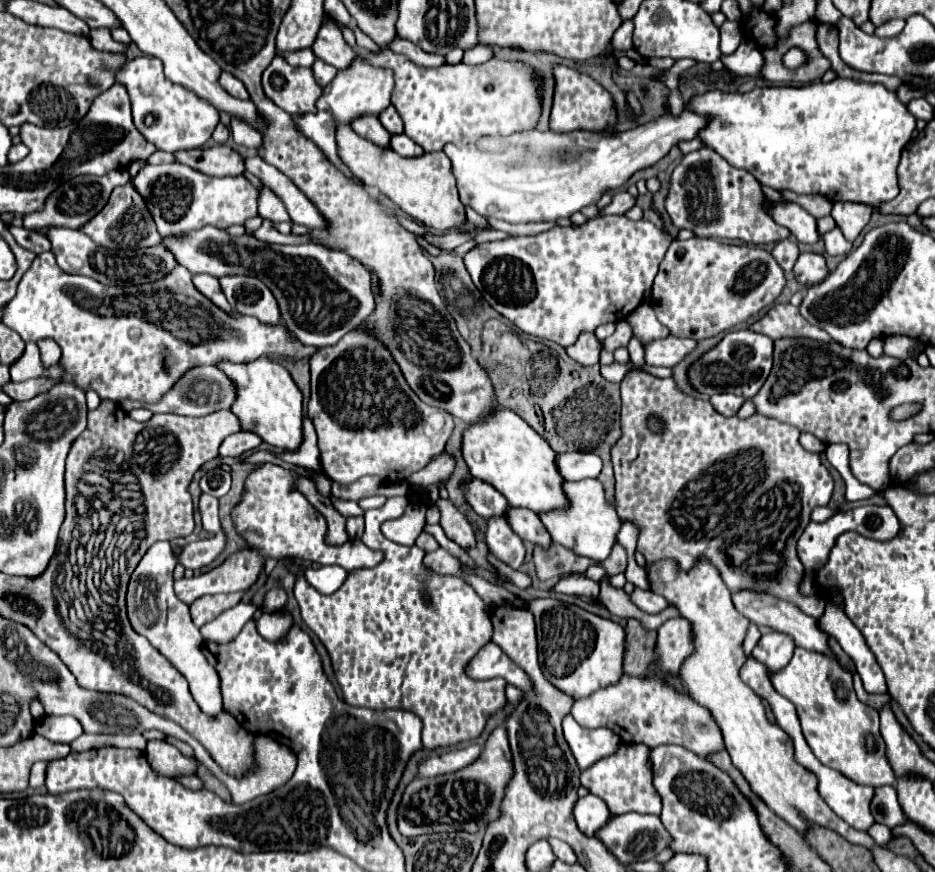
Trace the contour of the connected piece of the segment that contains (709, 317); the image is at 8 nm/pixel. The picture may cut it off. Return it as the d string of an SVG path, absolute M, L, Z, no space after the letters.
M694 236L670 244L654 278L652 308L672 336L704 340L746 322L764 306L770 306L784 284L782 268L764 248L722 244L712 238Z

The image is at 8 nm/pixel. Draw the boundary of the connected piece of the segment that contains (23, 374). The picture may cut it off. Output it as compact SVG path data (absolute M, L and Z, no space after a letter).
M26 343L25 350L20 356L20 360L16 360L16 364L10 366L10 376L12 382L24 382L36 376L42 376L46 370L40 364L40 352L36 343Z

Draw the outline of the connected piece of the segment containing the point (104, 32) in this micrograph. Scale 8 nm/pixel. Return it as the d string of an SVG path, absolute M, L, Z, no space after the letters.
M108 28L90 30L90 42L92 42L92 46L96 50L110 50L110 52L126 52L128 50L128 44L122 44L122 42L112 40Z

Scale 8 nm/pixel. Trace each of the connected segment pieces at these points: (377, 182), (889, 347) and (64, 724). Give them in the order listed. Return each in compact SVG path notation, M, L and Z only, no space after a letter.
M342 124L336 127L336 140L338 154L342 162L354 172L354 176L364 180L366 186L378 188L416 222L422 222L434 232L444 232L448 228L466 224L466 210L460 204L452 166L444 152L424 154L420 158L402 158L390 148L376 148L376 144L370 144L368 140L356 136L350 125Z
M886 336L882 338L882 342L884 342L884 354L892 358L910 358L908 348L912 348L912 344L916 344L918 340L912 340L908 336Z
M44 716L36 720L34 732L40 736L46 736L46 740L70 744L74 742L84 730L80 728L78 720L72 716Z

